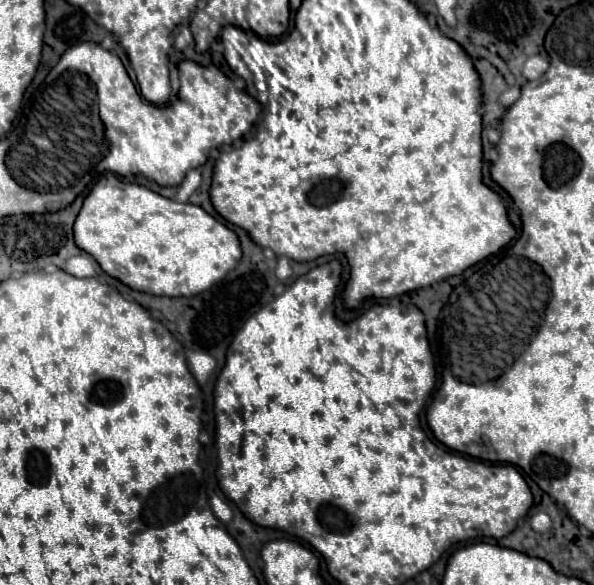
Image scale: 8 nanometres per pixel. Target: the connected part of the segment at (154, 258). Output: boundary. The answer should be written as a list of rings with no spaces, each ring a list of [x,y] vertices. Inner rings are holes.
[[[107,173],[95,183],[73,223],[73,239],[123,285],[165,297],[191,297],[221,281],[241,259],[237,235],[191,203],[177,203]]]

